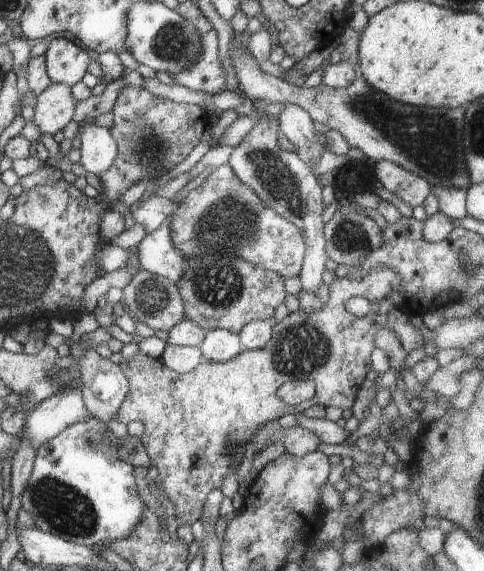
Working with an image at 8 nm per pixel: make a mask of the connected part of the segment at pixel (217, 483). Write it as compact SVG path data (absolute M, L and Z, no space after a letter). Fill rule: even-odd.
M350 277L347 278L337 278L330 284L330 298L326 302L319 303L318 308L316 308L310 314L305 314L302 310L296 310L296 312L290 313L282 322L275 323L273 322L273 336L268 340L265 348L257 350L244 350L238 357L231 359L226 363L220 362L202 362L196 369L189 371L188 373L178 373L178 370L171 370L164 362L162 358L149 358L146 357L146 354L141 354L140 352L135 355L133 358L125 359L122 364L119 365L119 368L122 370L124 376L129 381L129 392L126 396L125 402L120 408L116 420L119 422L128 425L131 421L140 421L144 424L144 434L142 434L141 442L150 458L151 464L158 469L158 477L155 479L155 483L158 488L162 489L162 492L166 495L166 498L173 502L176 506L176 516L178 518L178 526L183 524L193 525L196 520L201 519L203 514L203 507L205 501L208 499L210 493L216 489L220 490L222 485L223 478L230 472L232 466L240 465L243 462L243 457L245 455L245 445L252 438L253 434L260 429L260 426L264 425L266 422L274 421L284 417L285 415L298 415L304 414L306 409L311 406L321 404L324 408L328 407L338 407L345 410L347 408L357 409L357 402L360 401L358 397L358 390L360 386L364 384L366 380L366 374L370 372L370 354L374 350L374 334L377 334L379 329L388 327L392 328L393 332L402 340L402 346L409 354L411 351L414 351L418 348L425 348L425 338L421 334L418 328L415 328L410 322L408 317L408 310L398 309L397 307L391 307L390 309L383 311L376 311L373 309L363 318L358 318L348 312L345 308L345 304L352 298L352 290L354 288L360 288L360 282L352 282ZM312 380L315 383L316 389L314 397L311 400L302 402L295 406L288 405L284 403L278 396L277 391L280 386L283 386L288 381L304 381Z

